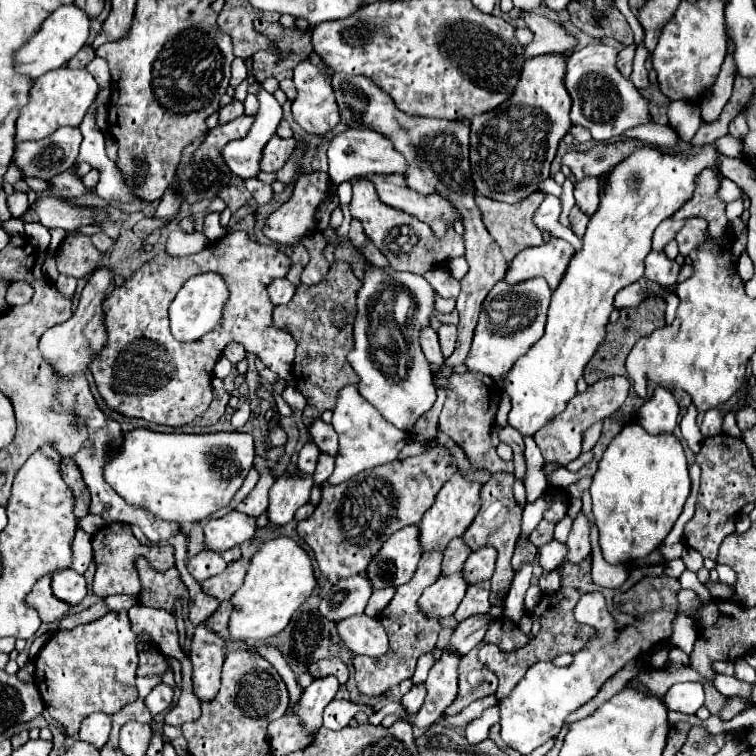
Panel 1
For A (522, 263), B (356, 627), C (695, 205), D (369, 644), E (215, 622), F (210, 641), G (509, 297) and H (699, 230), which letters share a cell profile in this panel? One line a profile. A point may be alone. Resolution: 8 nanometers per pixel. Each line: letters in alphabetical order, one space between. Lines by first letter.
A
B D
C
E
F
G
H

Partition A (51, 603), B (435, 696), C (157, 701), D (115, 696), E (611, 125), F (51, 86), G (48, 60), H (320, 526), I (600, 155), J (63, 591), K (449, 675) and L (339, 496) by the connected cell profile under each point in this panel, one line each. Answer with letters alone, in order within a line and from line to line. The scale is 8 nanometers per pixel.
A
B K
C
D
E
F
G
H L
I
J

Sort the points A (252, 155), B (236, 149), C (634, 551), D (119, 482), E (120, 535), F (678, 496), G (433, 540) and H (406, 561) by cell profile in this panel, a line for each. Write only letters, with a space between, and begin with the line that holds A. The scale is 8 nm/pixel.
A B
C F
D
E
G
H

